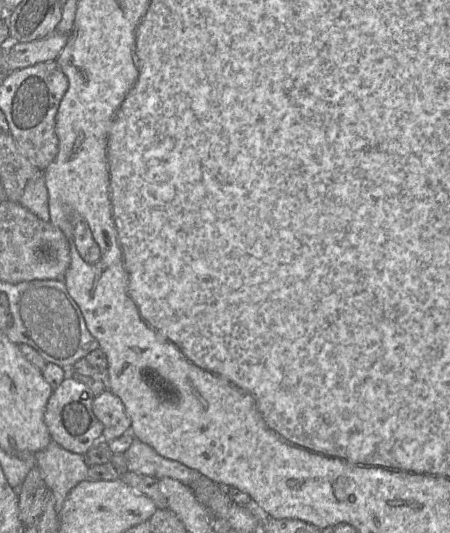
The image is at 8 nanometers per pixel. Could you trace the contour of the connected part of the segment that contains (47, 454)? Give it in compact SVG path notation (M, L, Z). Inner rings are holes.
M54 442L35 452L34 458L47 489L55 498L55 507L59 513L69 492L88 479L88 466L83 455L67 451Z

